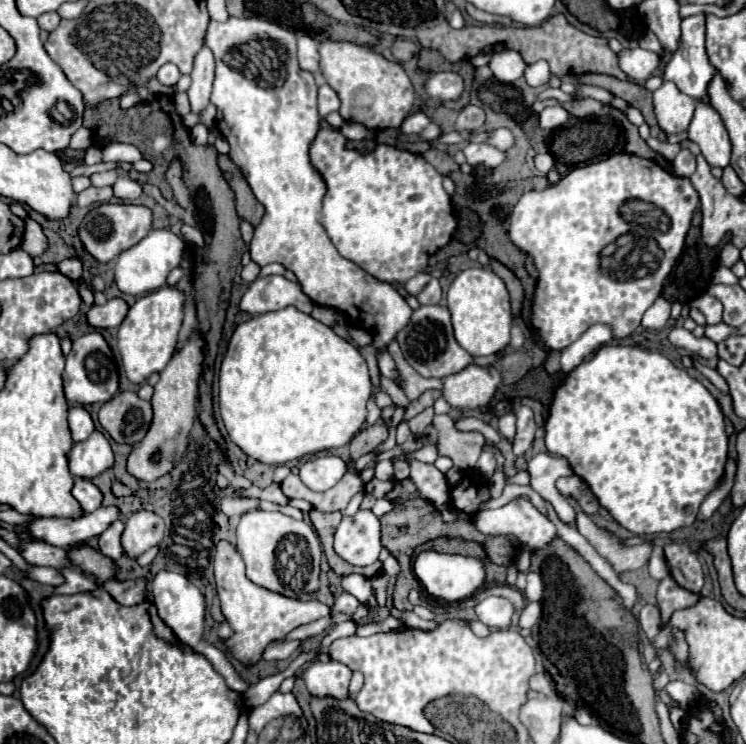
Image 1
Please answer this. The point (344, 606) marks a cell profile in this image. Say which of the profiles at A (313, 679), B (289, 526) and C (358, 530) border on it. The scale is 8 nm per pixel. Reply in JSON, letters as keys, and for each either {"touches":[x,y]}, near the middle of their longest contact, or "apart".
{"A":"apart","B":{"touches":[257,584]},"C":"apart"}

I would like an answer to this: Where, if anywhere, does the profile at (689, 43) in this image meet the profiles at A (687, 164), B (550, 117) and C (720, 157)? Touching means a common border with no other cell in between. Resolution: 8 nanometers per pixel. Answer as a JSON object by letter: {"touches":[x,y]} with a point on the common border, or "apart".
{"A":"apart","B":"apart","C":{"touches":[702,99]}}

